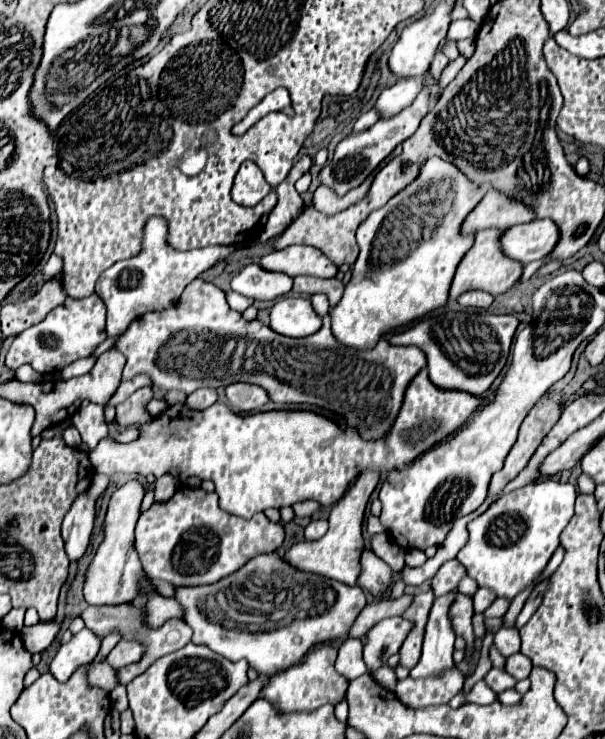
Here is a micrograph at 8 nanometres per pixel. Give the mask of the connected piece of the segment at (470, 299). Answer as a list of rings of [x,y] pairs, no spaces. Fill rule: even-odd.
[[[468,291],[458,297],[458,303],[462,307],[476,307],[476,309],[488,309],[492,305],[492,295],[486,291]]]

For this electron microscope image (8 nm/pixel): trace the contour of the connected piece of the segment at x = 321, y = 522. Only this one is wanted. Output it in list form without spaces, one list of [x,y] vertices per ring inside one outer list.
[[[312,519],[312,521],[308,523],[306,531],[304,531],[304,537],[306,537],[308,541],[320,539],[320,537],[326,533],[326,529],[328,529],[328,521],[326,521],[326,519]]]

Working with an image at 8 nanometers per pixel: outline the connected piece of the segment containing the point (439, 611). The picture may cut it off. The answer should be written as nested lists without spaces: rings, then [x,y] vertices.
[[[452,595],[436,597],[430,619],[426,625],[422,657],[418,665],[410,671],[412,679],[436,677],[448,669],[454,669],[452,653],[454,653],[454,631],[448,621],[448,607],[452,603]]]

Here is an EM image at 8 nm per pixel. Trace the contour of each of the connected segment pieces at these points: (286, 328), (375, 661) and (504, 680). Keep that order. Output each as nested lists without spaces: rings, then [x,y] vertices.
[[[286,297],[272,307],[270,327],[286,337],[308,337],[320,329],[320,317],[310,299]]]
[[[388,617],[376,623],[368,631],[368,643],[364,645],[364,661],[368,669],[372,671],[380,665],[386,665],[388,657],[398,653],[410,629],[412,623],[406,621],[404,617]]]
[[[494,667],[486,673],[484,681],[486,681],[486,685],[492,687],[496,693],[502,693],[502,691],[506,691],[506,689],[514,688],[517,683],[517,681],[513,677],[510,677],[506,671],[494,669]]]

